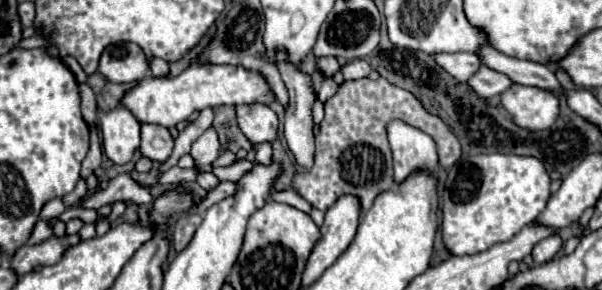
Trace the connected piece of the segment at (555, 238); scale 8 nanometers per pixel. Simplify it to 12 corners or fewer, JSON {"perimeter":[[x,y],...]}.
{"perimeter":[[559,234],[543,238],[531,252],[535,264],[545,264],[563,248]]}

